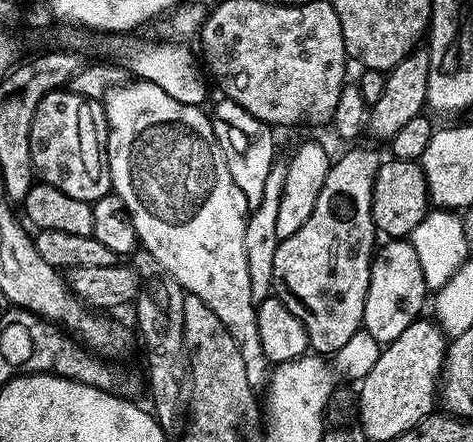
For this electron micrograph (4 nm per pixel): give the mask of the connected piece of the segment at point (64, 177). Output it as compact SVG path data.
M70 88L55 89L37 103L33 127L29 131L29 147L35 172L42 184L57 187L73 199L94 202L112 192L111 177L105 164L105 149L101 137L95 134L95 125L83 110L84 98Z

